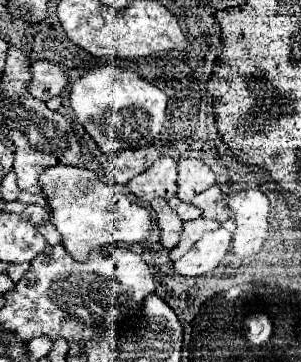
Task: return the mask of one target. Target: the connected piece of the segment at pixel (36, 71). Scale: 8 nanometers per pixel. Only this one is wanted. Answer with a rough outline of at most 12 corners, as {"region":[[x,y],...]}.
{"region":[[31,62],[27,90],[37,100],[59,96],[65,72],[51,62]]}

